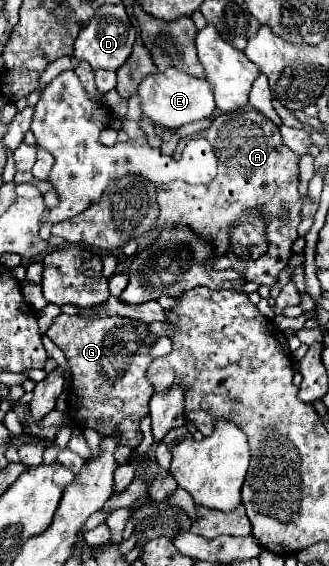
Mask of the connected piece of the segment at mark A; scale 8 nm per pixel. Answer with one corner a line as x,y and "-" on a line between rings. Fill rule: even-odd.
250,108
244,112
230,112
220,114
212,120
212,126
204,132
204,136
216,156
218,156
218,174
210,184
186,184
186,182
170,182
158,186
158,220
152,230
164,230
168,226
188,226
194,234
204,236
212,242
214,256
212,256
212,268
216,270
236,270
240,272
246,282
266,284
272,286
288,264
292,252
292,242
298,238
298,224
300,224
300,210
304,204
304,196
298,192
300,186
300,154
286,148
282,142
278,126
264,118
262,112
-
280,202
290,208
290,218
282,220
278,218
278,206
-
258,210
266,218
266,232
268,232
268,248
266,252
256,260
240,258
232,252
230,246
230,232
238,226
238,220

